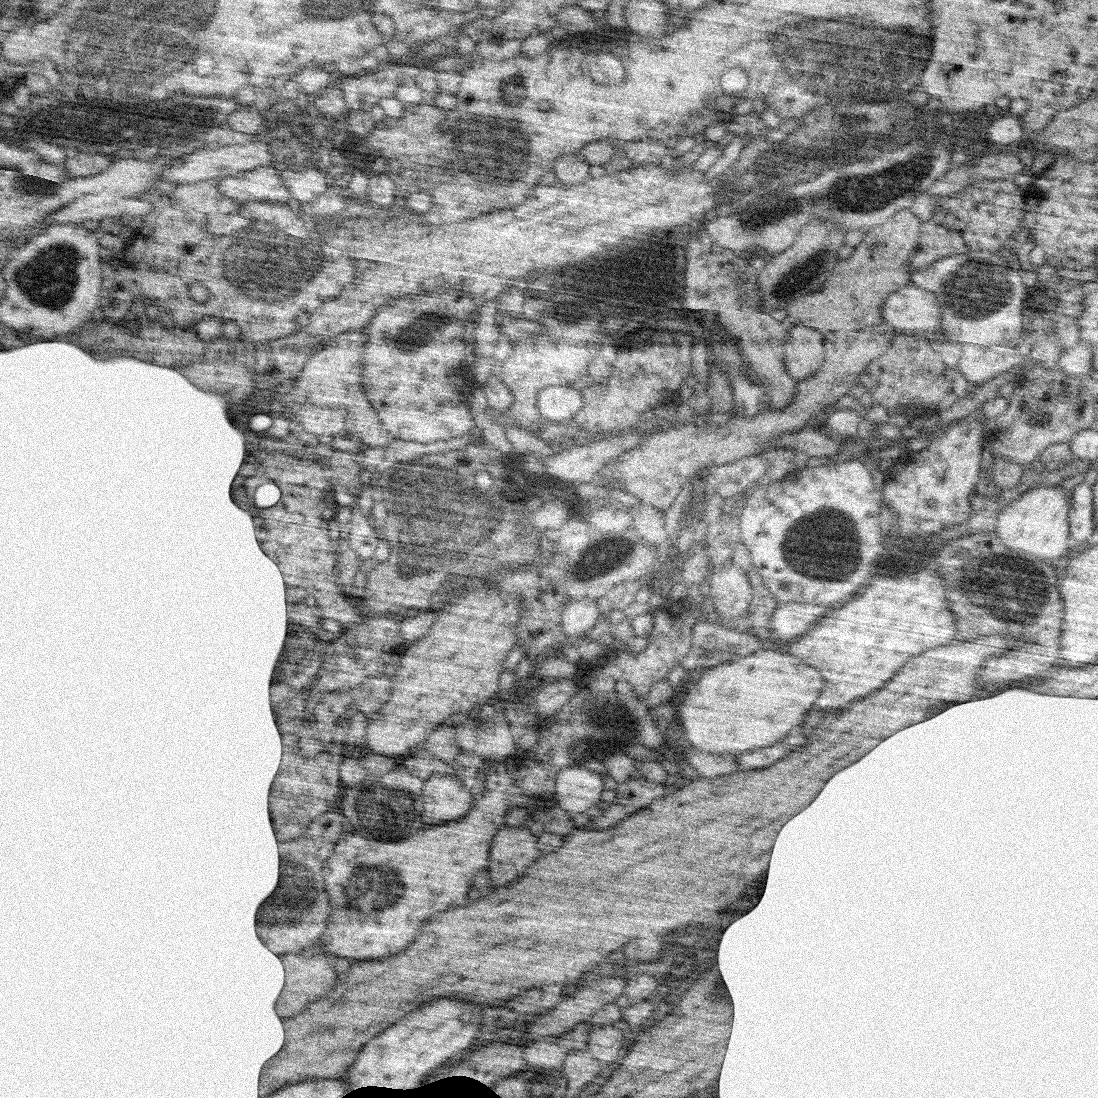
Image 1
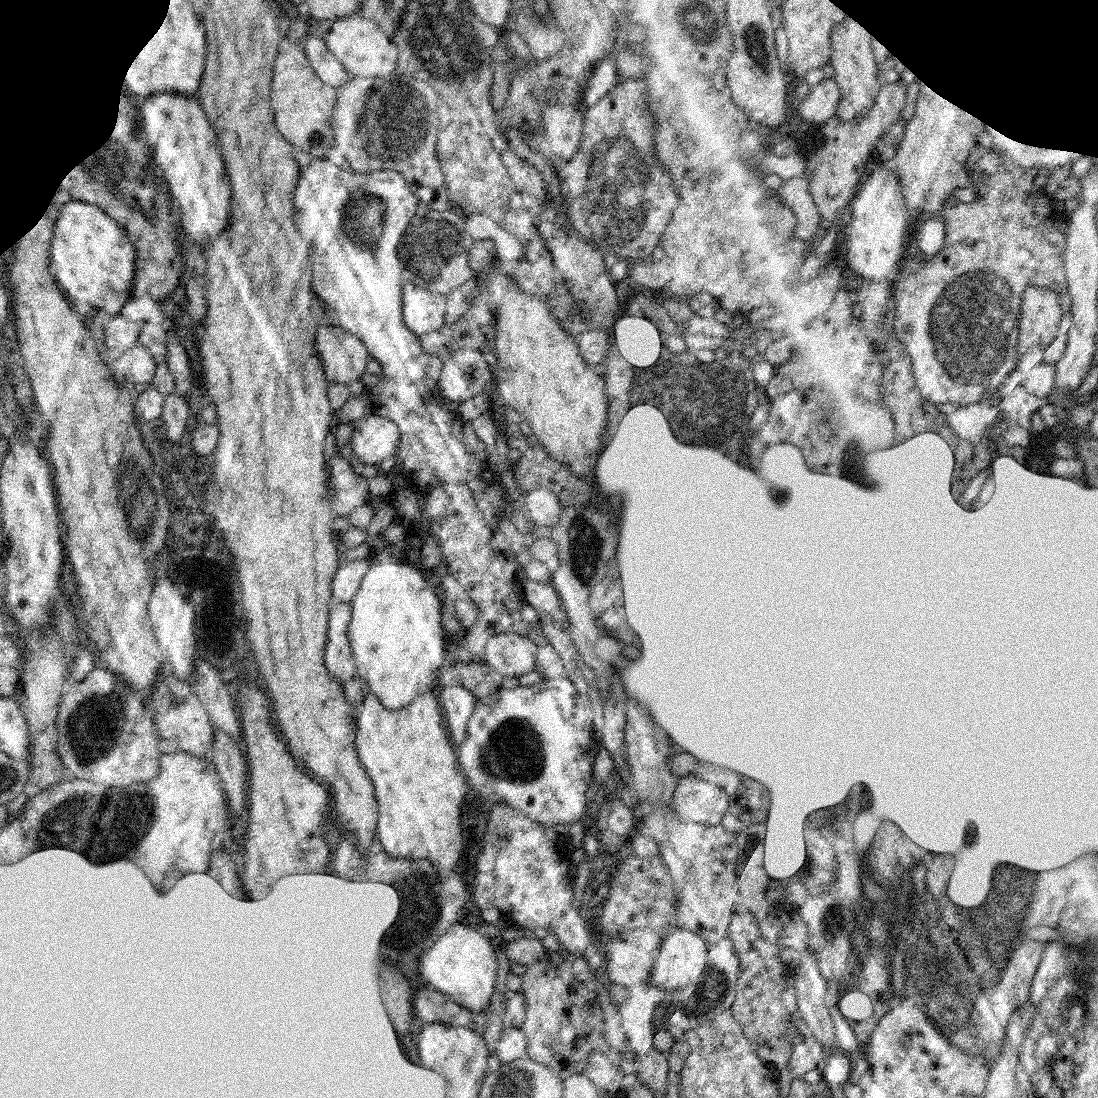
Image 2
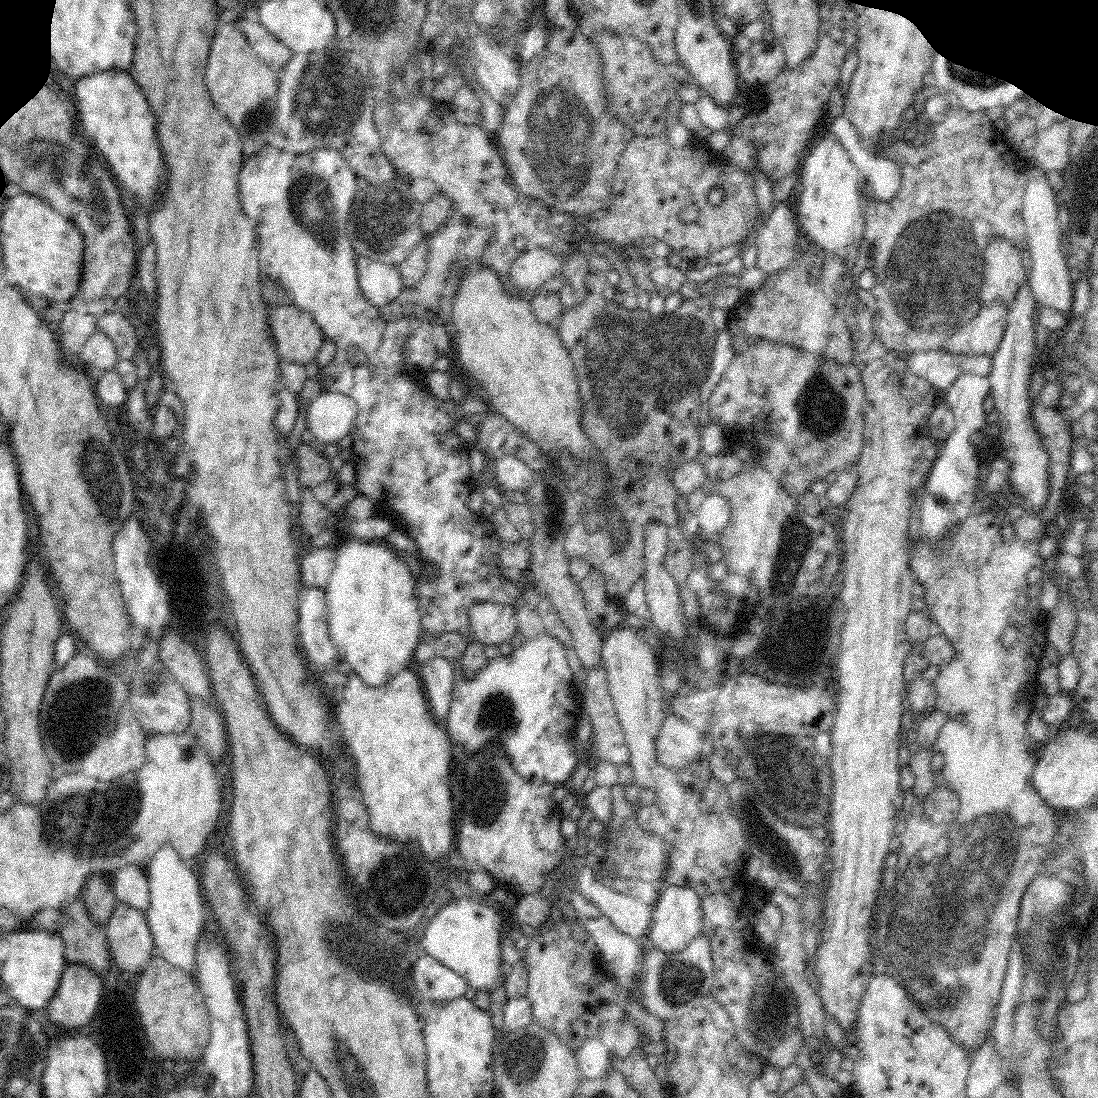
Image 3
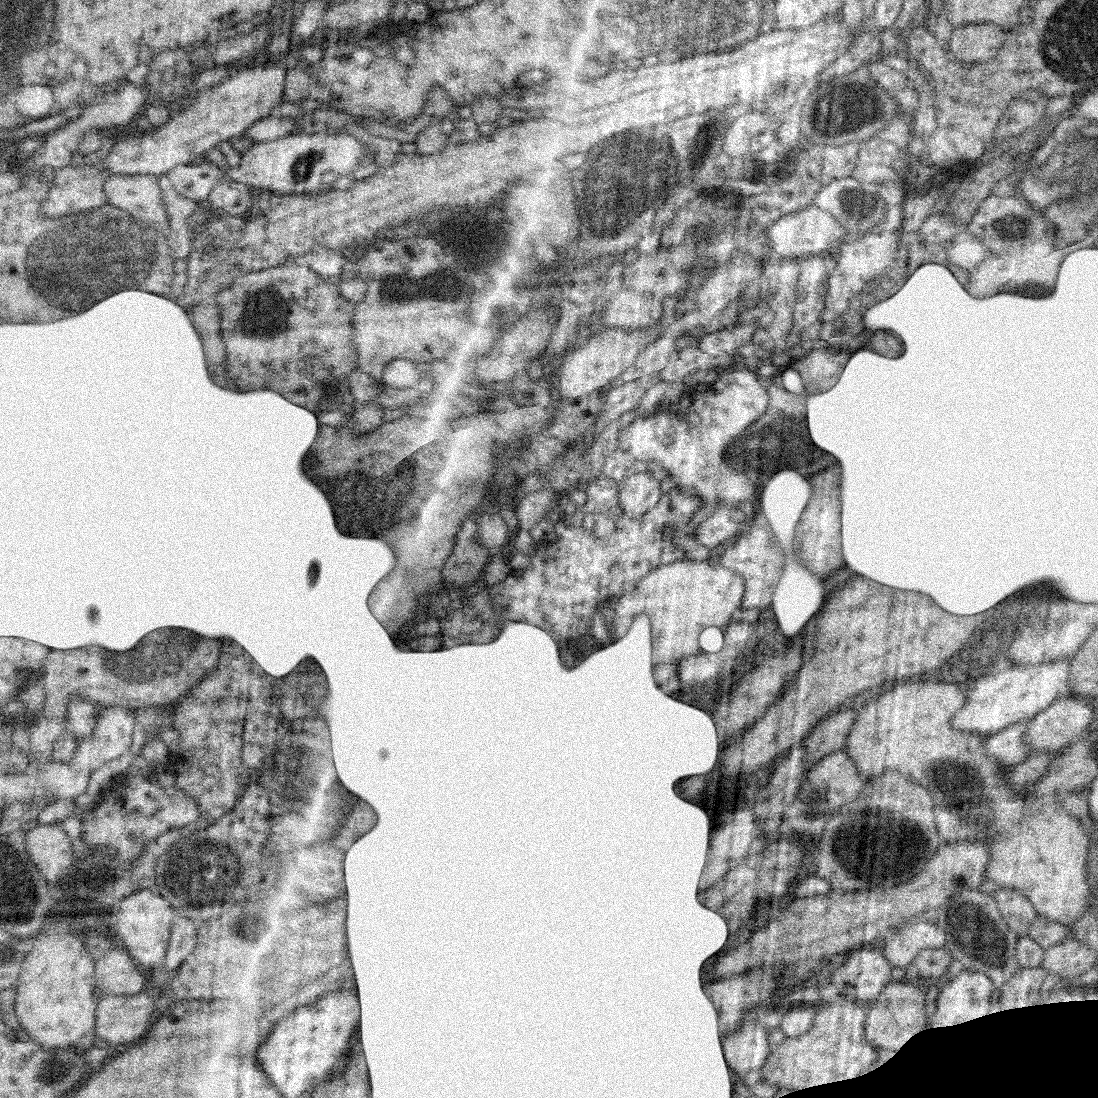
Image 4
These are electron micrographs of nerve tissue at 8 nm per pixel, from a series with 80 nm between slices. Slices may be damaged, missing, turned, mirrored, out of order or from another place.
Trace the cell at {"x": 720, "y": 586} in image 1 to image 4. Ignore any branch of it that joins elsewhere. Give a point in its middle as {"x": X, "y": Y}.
{"x": 638, "y": 493}

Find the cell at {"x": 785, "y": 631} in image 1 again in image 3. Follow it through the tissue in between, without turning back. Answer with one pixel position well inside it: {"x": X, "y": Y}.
{"x": 436, "y": 675}

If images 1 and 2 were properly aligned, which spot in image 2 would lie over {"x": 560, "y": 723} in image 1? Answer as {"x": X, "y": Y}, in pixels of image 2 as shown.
{"x": 447, "y": 443}

